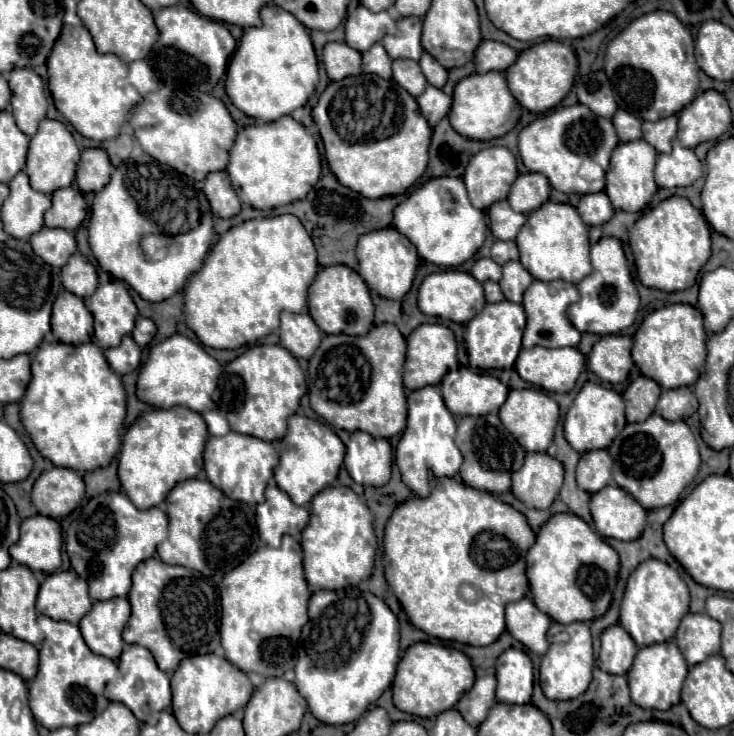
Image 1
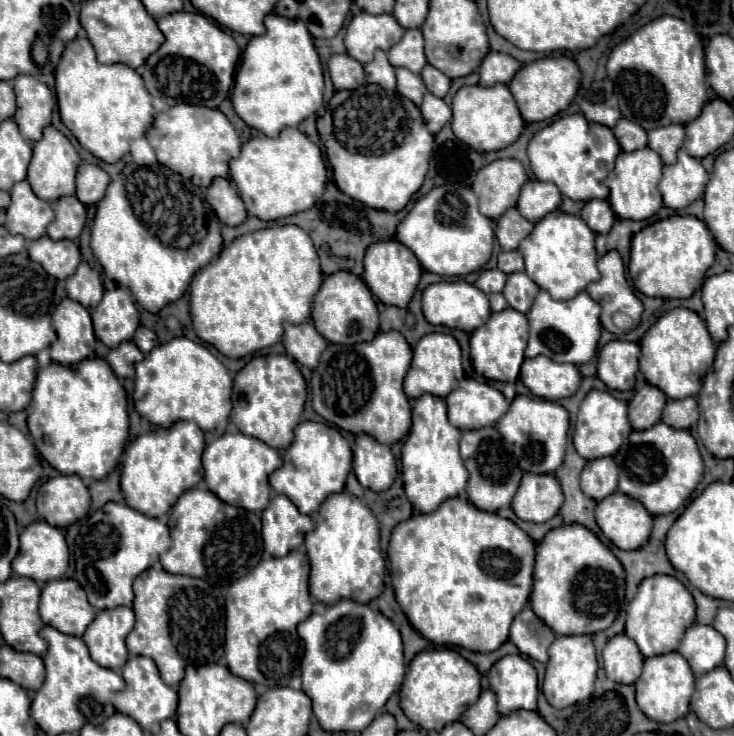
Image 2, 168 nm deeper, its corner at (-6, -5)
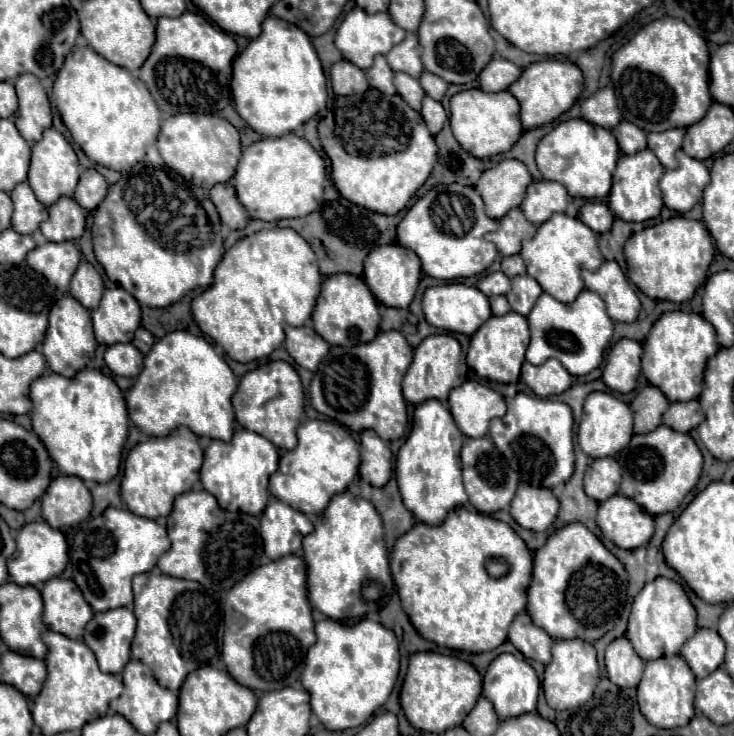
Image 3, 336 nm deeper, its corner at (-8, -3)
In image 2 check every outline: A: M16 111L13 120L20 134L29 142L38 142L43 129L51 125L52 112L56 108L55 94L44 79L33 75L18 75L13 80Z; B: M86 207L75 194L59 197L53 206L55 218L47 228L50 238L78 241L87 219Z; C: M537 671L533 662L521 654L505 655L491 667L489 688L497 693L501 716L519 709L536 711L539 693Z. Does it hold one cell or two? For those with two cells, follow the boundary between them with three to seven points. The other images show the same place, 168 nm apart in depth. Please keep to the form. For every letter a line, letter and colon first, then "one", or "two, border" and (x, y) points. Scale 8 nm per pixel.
A: one
B: one
C: one

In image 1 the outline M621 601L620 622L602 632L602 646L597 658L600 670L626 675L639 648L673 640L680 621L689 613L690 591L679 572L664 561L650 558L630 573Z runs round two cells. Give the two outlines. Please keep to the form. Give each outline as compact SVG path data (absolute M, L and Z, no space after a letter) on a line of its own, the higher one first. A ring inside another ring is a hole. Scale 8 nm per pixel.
M650 558L630 573L621 601L619 624L634 640L636 647L673 640L680 621L689 613L690 591L679 572L664 561Z
M619 623L602 632L602 646L597 658L600 670L613 675L626 675L639 650L634 640Z

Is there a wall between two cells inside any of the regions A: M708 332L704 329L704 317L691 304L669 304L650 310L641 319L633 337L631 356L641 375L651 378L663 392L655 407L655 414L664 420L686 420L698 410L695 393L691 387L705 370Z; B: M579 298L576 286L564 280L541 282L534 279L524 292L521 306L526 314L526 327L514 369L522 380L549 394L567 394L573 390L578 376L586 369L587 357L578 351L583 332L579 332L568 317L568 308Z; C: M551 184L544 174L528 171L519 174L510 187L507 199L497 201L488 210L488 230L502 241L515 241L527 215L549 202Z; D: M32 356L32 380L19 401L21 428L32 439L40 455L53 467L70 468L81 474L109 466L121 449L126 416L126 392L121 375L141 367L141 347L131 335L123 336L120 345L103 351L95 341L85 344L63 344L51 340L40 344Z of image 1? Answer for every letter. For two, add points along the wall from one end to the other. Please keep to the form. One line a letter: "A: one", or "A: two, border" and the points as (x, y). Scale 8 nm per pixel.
A: two, border (690, 387), (681, 386), (663, 389)
B: two, border (577, 347), (552, 348), (534, 346), (521, 349)
C: two, border (507, 199), (507, 202), (516, 211), (523, 212), (526, 215)
D: two, border (104, 351), (103, 356), (110, 368), (120, 375)

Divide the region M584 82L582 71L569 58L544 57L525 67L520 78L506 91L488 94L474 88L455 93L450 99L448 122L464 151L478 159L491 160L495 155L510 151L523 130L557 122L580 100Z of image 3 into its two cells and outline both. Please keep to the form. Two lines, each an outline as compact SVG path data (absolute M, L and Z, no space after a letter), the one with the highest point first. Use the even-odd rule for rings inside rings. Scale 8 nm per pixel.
M544 57L543 60L525 67L520 78L507 90L520 104L520 121L523 130L557 122L563 113L580 100L584 82L582 71L569 58Z
M474 88L455 93L450 99L448 122L460 147L478 159L491 160L495 155L507 153L523 133L520 104L507 90L488 94Z

